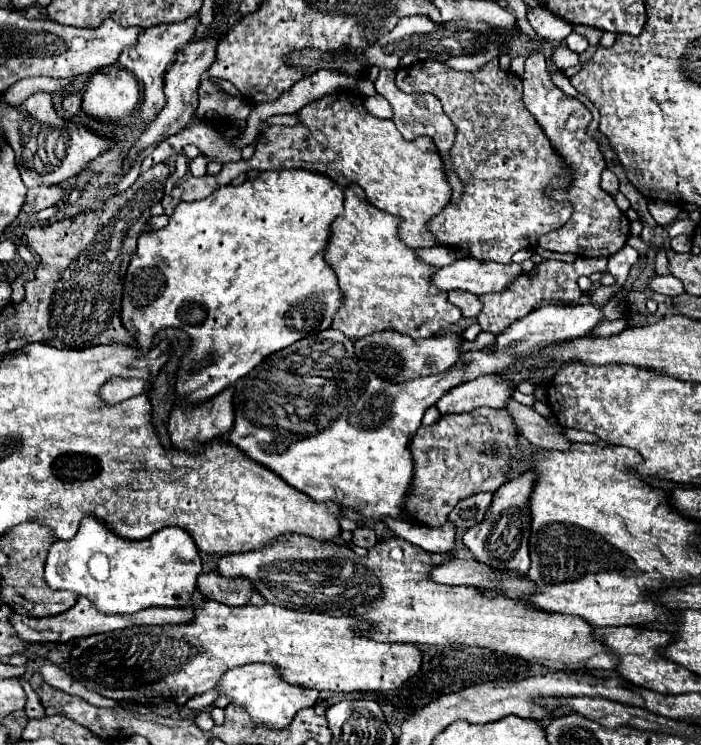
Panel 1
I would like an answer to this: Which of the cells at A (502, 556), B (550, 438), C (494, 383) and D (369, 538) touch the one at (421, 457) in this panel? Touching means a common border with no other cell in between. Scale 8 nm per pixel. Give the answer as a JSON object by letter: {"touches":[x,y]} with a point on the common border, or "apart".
{"A":{"touches":[499,487]},"B":{"touches":[512,420]},"C":{"touches":[473,409]},"D":"apart"}

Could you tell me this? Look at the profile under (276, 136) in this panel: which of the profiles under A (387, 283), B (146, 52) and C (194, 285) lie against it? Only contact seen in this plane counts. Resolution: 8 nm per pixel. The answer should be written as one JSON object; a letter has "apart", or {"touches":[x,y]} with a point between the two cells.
{"A":{"touches":[383,211]},"B":"apart","C":{"touches":[304,169]}}

